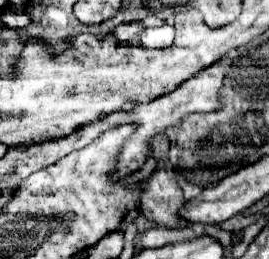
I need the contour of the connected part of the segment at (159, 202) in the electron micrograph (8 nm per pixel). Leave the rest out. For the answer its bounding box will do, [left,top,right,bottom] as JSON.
[141,134,189,228]

